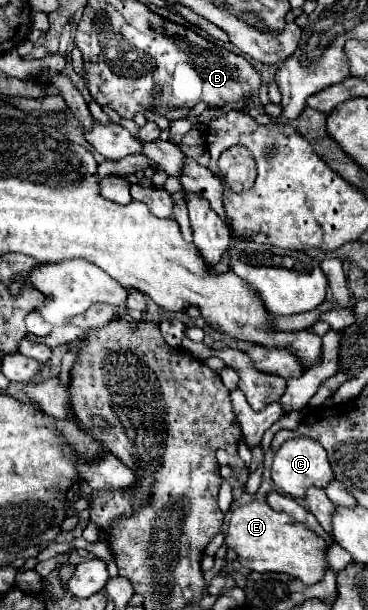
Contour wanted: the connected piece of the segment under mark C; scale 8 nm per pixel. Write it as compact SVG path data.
M292 438L282 444L282 448L274 454L274 464L272 464L272 480L278 486L280 492L294 496L294 498L304 498L306 490L310 486L324 488L328 482L332 482L334 474L330 468L330 462L326 458L326 450L310 438Z

